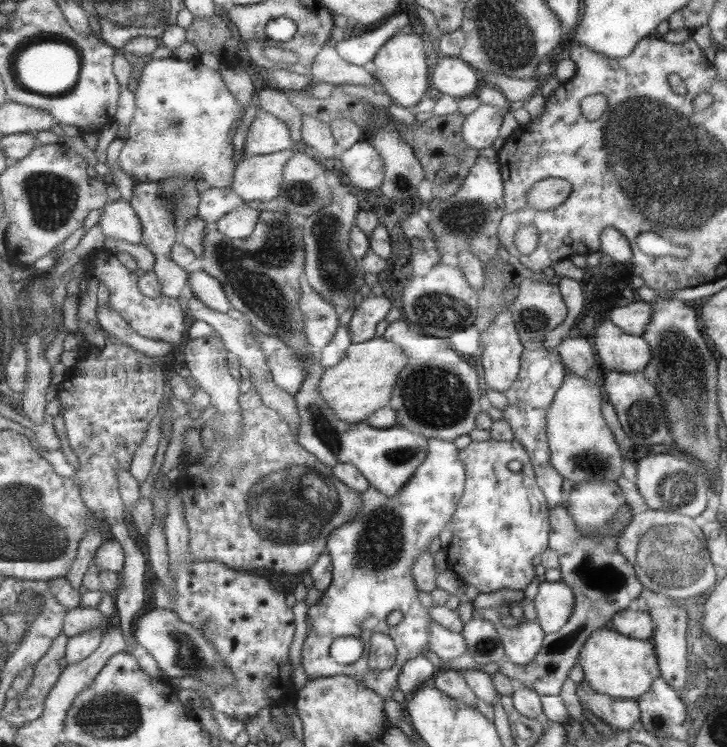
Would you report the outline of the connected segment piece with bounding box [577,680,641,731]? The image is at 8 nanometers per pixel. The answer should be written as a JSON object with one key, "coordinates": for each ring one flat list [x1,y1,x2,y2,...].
{"coordinates":[[586,680,577,684,577,693,582,708,590,709,594,715,615,730,629,730,641,720,637,700,617,699,596,692]]}

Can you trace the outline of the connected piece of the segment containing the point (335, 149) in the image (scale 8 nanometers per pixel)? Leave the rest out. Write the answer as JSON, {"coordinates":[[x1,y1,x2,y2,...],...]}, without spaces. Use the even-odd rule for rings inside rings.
{"coordinates":[[304,116,304,143,307,143,312,150,319,153,324,158,339,157,339,148,334,139,334,129,332,124,324,122,322,119,313,116]]}

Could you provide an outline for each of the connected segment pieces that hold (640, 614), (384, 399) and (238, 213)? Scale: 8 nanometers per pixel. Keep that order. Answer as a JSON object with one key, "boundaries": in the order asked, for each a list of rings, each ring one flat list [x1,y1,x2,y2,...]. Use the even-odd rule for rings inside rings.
{"boundaries":[[[634,606,614,614,609,626,627,637,642,640,651,640,655,631,650,613]],[[375,336,366,342,352,343,338,364,327,367,320,392,340,420,348,424,365,422,378,409,389,405,394,385,398,382,398,373,402,372,406,365,408,356,402,352,402,348,384,337]],[[248,202,246,205,236,209,234,212,221,218,217,223,222,233,235,239,245,239,254,234,260,216,262,216,263,207,252,208]]]}

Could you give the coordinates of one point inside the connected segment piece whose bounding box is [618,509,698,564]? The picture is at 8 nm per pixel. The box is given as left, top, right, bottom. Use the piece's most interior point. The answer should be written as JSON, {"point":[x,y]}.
{"point":[641,523]}

